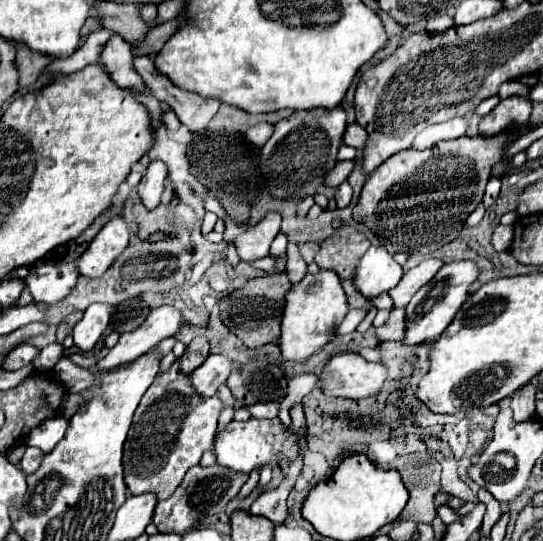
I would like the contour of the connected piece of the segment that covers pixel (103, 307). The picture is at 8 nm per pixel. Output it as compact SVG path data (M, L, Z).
M94 303L84 311L82 321L74 327L74 345L82 351L92 351L98 343L98 339L104 335L108 323L110 323L112 307L106 303Z

